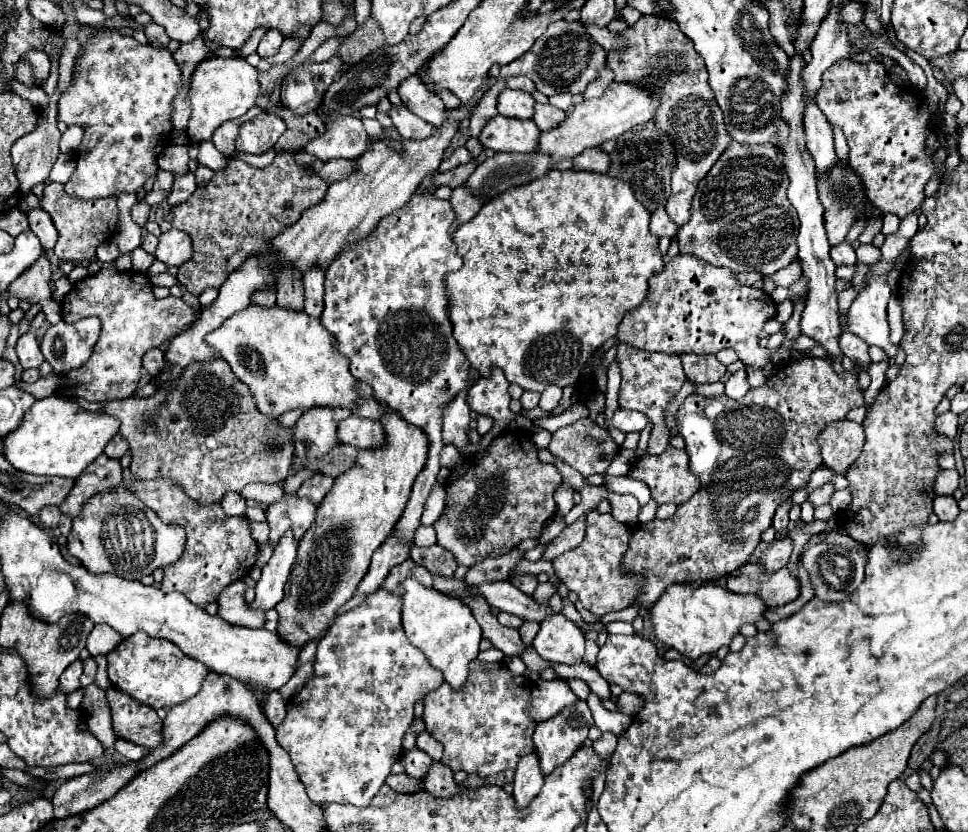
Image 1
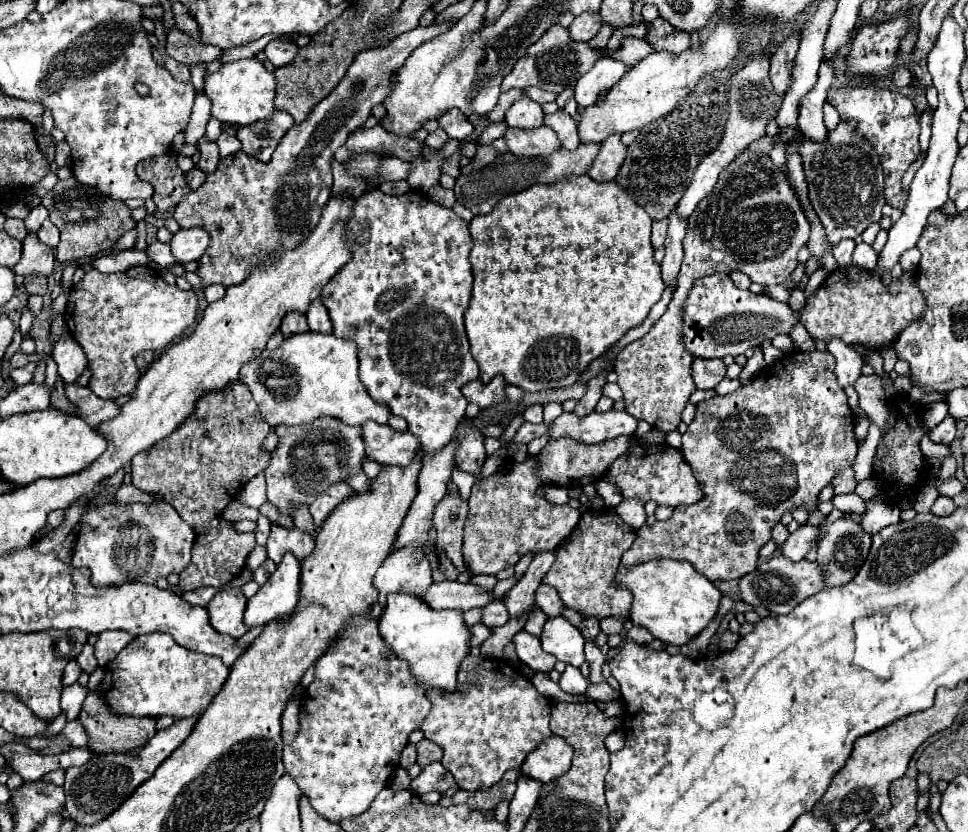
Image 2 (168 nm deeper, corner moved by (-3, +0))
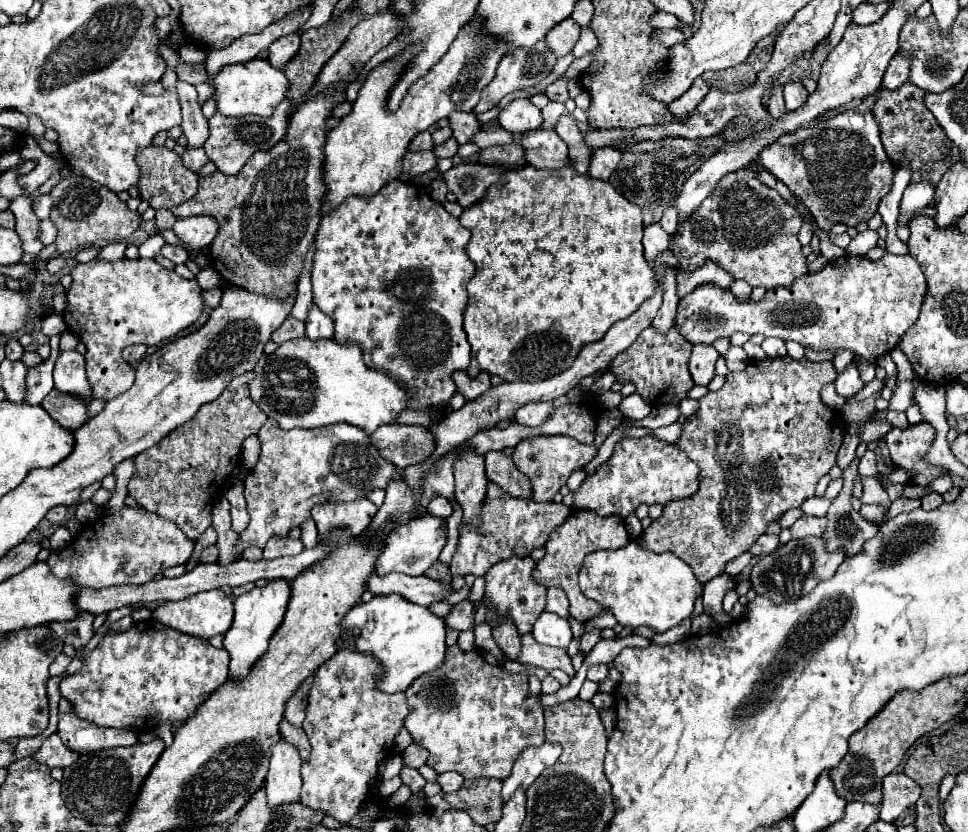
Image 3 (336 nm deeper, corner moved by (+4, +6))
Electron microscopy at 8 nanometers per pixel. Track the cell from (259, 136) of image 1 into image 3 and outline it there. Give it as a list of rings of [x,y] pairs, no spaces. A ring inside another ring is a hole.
[[[285,98],[273,112],[273,116],[263,118],[263,116],[237,116],[237,118],[227,118],[221,116],[219,112],[209,120],[209,130],[211,136],[205,142],[205,152],[209,160],[217,164],[217,170],[223,174],[237,174],[243,164],[249,160],[249,156],[257,150],[269,150],[273,148],[279,140],[283,140],[287,132],[287,120],[291,112],[291,102]]]

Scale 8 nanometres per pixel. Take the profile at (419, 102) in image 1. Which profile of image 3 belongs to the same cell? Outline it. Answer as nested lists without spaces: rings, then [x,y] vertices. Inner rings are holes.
[[[451,112],[449,114],[449,126],[453,130],[453,136],[459,144],[465,144],[471,140],[475,132],[479,132],[481,124],[477,122],[473,112]]]

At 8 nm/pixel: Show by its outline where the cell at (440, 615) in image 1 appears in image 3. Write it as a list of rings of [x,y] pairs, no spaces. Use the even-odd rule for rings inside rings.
[[[387,594],[375,596],[371,602],[357,604],[343,618],[343,632],[339,636],[339,648],[351,648],[373,654],[385,670],[383,680],[377,684],[383,692],[405,692],[413,680],[425,672],[441,668],[445,662],[445,620],[435,616],[427,606],[403,600],[403,596]]]

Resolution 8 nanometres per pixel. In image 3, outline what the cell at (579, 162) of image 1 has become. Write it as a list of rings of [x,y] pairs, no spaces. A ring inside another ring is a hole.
[[[599,148],[593,150],[589,162],[589,176],[599,180],[609,180],[611,172],[617,168],[621,160],[621,152],[617,148]]]

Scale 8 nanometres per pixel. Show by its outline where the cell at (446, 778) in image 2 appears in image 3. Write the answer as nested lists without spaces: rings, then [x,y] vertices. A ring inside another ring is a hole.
[[[443,772],[437,776],[437,784],[443,788],[443,792],[455,792],[461,788],[463,778],[457,772]]]

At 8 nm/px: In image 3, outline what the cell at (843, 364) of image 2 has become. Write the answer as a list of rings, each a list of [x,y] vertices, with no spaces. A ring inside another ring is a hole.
[[[851,362],[837,378],[835,378],[835,388],[837,388],[837,394],[839,396],[855,396],[861,388],[863,388],[863,382],[859,378],[859,372],[857,372],[857,366],[855,362]]]

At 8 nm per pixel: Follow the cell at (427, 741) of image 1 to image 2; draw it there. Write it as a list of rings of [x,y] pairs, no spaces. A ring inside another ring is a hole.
[[[420,740],[418,746],[416,746],[416,750],[418,750],[418,764],[420,764],[422,768],[428,766],[428,764],[432,764],[432,762],[442,760],[442,750],[440,750],[440,746],[436,746],[434,742]]]

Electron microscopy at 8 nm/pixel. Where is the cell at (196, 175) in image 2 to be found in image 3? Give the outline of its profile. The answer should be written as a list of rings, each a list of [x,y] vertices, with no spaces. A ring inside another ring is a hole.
[[[187,148],[187,152],[183,154],[183,164],[191,172],[199,172],[207,162],[209,162],[209,158],[205,156],[203,148]]]

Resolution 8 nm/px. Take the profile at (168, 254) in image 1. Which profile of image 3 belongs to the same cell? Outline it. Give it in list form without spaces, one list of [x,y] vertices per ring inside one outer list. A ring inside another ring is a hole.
[[[193,216],[193,218],[179,218],[173,226],[177,238],[193,250],[203,250],[211,244],[217,234],[217,222],[209,216]]]

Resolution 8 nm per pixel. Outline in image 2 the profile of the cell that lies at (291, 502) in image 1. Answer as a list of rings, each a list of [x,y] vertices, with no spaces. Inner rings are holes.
[[[272,526],[266,550],[268,550],[268,558],[274,560],[276,564],[282,560],[282,556],[286,552],[294,554],[296,560],[302,562],[306,556],[312,554],[312,550],[314,550],[314,538],[310,534],[294,528],[294,526],[292,528]]]

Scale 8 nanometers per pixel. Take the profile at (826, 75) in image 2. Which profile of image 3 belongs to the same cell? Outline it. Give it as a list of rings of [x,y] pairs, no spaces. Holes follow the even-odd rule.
[[[787,82],[785,88],[783,88],[783,94],[785,94],[787,110],[801,108],[809,98],[809,94],[807,94],[807,90],[805,90],[805,86],[801,82]]]

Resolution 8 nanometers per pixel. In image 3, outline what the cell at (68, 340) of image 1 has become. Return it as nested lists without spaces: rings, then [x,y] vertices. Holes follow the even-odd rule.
[[[61,350],[59,358],[55,362],[53,378],[55,378],[55,388],[59,392],[77,394],[85,400],[91,400],[91,388],[89,388],[87,376],[85,376],[85,358],[79,352]]]

